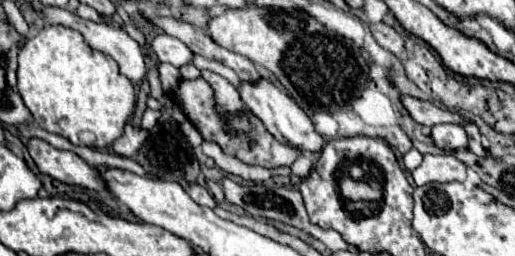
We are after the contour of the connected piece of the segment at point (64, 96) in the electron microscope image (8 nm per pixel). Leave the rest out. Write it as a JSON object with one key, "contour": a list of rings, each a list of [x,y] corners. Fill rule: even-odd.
{"contour":[[[45,26],[37,36],[29,38],[19,50],[19,94],[29,108],[33,120],[47,132],[69,138],[73,144],[87,144],[93,148],[107,148],[123,134],[127,118],[135,110],[135,88],[127,76],[119,72],[117,62],[111,56],[105,56],[89,48],[83,36],[77,30],[65,26]],[[81,132],[91,134],[91,140],[81,140]]]}

